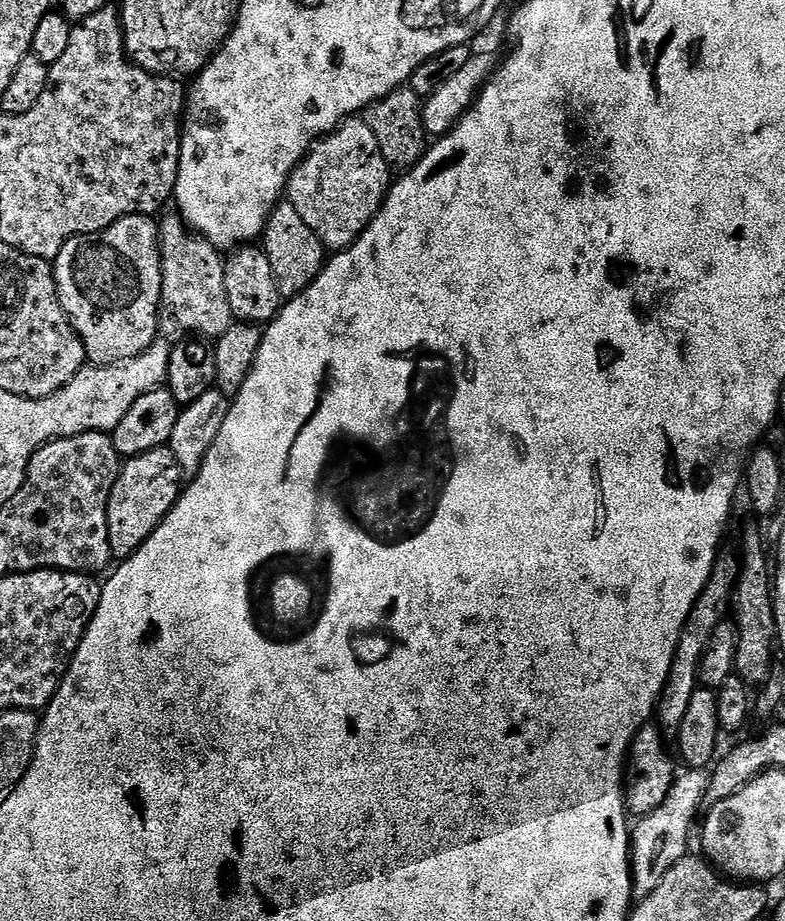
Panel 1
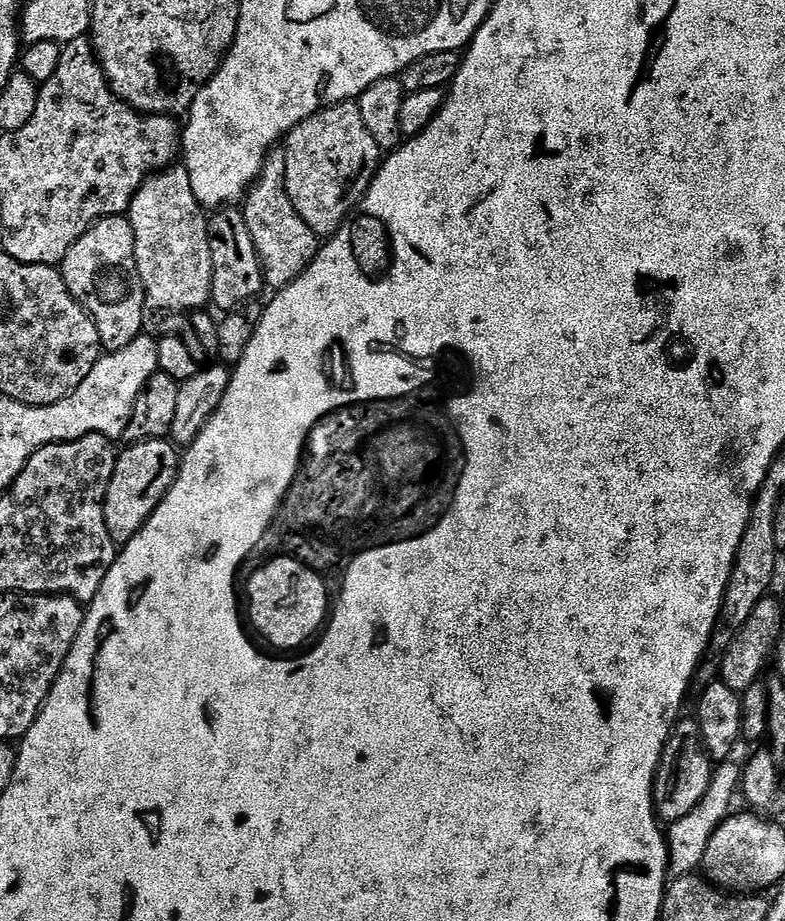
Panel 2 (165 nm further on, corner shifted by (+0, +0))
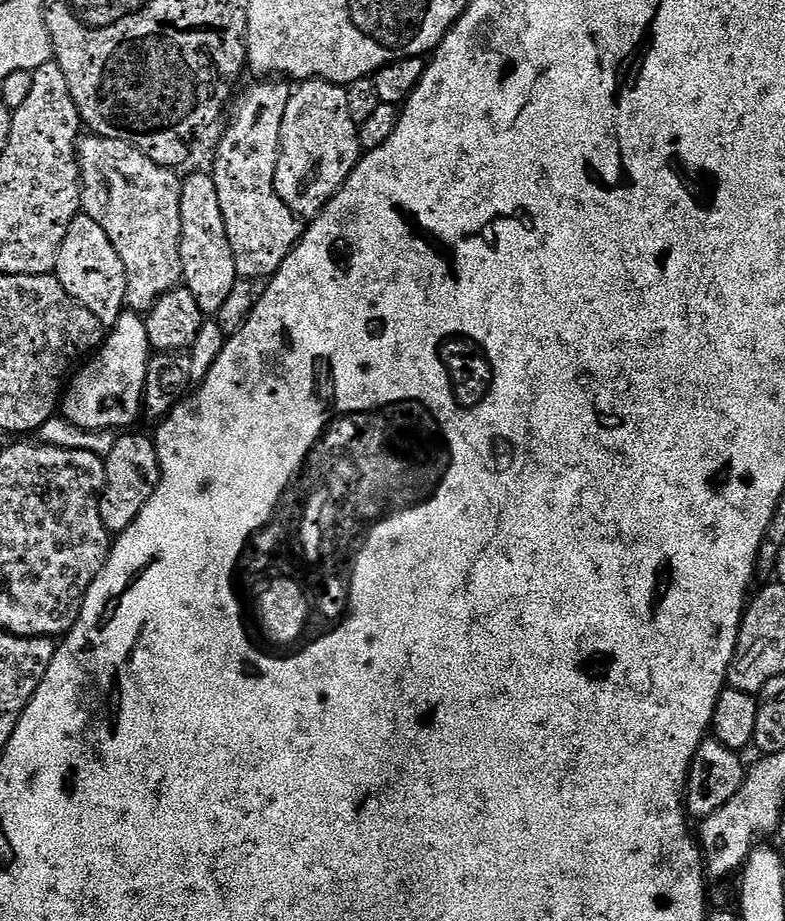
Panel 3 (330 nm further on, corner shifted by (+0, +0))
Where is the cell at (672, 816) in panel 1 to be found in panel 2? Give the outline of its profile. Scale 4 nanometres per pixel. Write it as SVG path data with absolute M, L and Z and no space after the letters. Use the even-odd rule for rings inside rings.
M721 763L713 771L710 790L702 798L702 802L698 802L698 806L694 806L694 810L690 810L690 814L686 814L686 818L678 818L667 825L669 877L693 875L703 865L706 846L710 846L710 838L714 834L714 830L718 830L721 822L728 819L733 811L732 799L735 796L737 798L738 789L741 787L742 768L739 763L737 765L732 763Z

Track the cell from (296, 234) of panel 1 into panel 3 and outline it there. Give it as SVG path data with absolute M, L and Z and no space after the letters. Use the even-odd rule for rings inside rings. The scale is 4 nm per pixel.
M256 82L241 98L240 105L216 148L216 161L210 167L212 181L218 190L218 216L224 219L222 227L230 242L237 277L249 282L264 282L275 276L282 262L286 262L286 258L295 250L302 235L301 221L285 206L282 198L278 198L274 186L276 163L280 157L282 118L293 94L293 89L287 86L289 87L284 82Z

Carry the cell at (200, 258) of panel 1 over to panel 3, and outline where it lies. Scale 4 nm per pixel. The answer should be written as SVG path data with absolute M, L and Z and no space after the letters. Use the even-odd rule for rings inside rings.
M95 134L89 135L87 138L81 139L78 144L78 167L80 169L80 202L82 205L83 215L89 216L94 222L98 222L98 226L102 226L102 230L106 230L106 238L110 238L110 242L114 246L114 250L118 254L118 258L124 267L126 274L126 282L128 289L124 295L127 307L133 308L141 314L147 313L153 308L157 300L164 296L167 292L175 289L181 283L184 271L182 270L182 258L180 257L180 235L182 234L182 218L180 217L180 186L181 177L177 175L171 168L163 168L154 162L150 162L150 158L146 158L146 154L142 154L142 150L138 150L134 146L130 146L126 142L118 142L117 140L106 140L103 136Z

